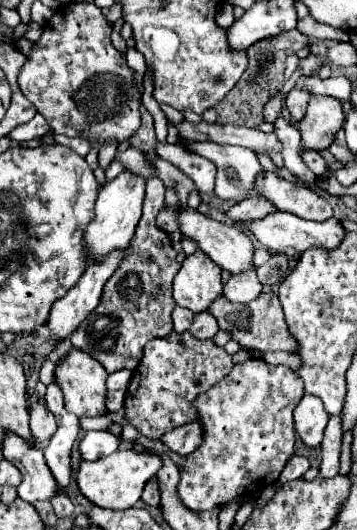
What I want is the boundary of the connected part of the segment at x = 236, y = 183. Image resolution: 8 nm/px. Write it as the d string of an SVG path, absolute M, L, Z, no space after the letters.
M187 141L185 149L209 159L217 167L217 197L243 201L245 197L257 195L253 189L253 177L257 177L263 167L253 151L211 141Z

